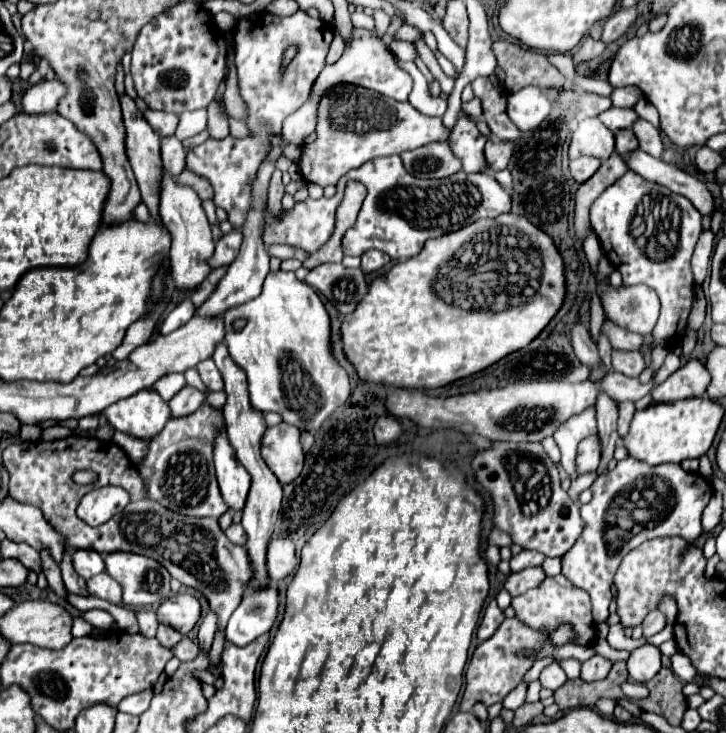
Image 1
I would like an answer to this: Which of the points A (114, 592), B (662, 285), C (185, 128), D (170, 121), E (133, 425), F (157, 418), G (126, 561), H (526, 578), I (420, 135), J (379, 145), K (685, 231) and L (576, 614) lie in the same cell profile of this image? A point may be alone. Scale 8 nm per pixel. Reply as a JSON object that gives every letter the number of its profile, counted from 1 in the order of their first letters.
{"A":1,"B":2,"C":3,"D":4,"E":5,"F":5,"G":6,"H":7,"I":8,"J":8,"K":2,"L":9}

